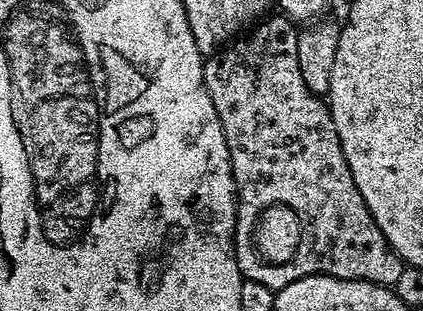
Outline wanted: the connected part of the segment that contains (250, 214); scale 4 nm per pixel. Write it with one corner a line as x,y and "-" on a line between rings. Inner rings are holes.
277,16
277,17
278,17
278,18
270,18
270,17
267,17
267,18
266,18
266,19
265,19
265,20
262,20
262,21
259,21
259,22
258,22
258,23
257,23
257,25
255,25
255,26
254,26
254,27
253,27
253,29
251,29
251,30
250,30
250,31
249,31
249,33
247,33
247,34
246,34
246,35
245,35
245,36
242,36
242,37
239,37
239,38
238,38
238,39
237,39
237,40
234,40
234,41
231,41
231,42
230,42
230,43
229,43
229,45
227,45
227,46
226,46
226,47
225,47
225,48
222,48
222,49
219,49
219,50
218,50
218,51
217,51
217,52
215,52
215,53
213,53
213,54
211,54
211,55
209,55
209,57
207,57
207,58
206,58
206,59
205,59
205,62
204,62
204,84
205,84
205,85
206,85
206,91
207,91
207,92
208,92
208,96
212,96
212,104
213,104
213,105
214,105
214,107
215,107
215,108
216,108
216,116
220,116
220,124
221,124
221,125
222,125
222,127
223,127
223,128
224,128
224,140
225,140
225,141
226,141
226,143
227,143
227,144
228,144
228,152
229,152
229,153
230,153
230,163
231,163
231,164
232,164
232,172
233,172
233,173
234,173
234,188
235,188
235,191
238,191
238,192
242,192
242,189
244,189
244,188
245,188
245,186
283,186
283,188
284,188
284,189
286,189
286,191
284,191
284,192
283,192
283,194
282,194
282,198
283,198
283,200
284,200
284,201
286,201
286,202
287,202
287,204
288,204
288,205
290,205
290,206
291,206
291,208
292,208
292,209
294,209
294,214
295,214
295,216
296,216
296,217
298,217
298,227
296,227
296,228
295,228
295,230
294,230
294,235
292,235
292,236
291,236
291,238
286,238
286,239
284,239
284,240
283,240
283,242
281,242
281,240
280,240
280,239
278,239
278,238
274,238
274,230
273,230
273,226
278,226
278,225
280,225
280,224
281,224
281,222
282,222
282,218
281,218
281,216
280,216
280,215
278,215
278,214
274,214
274,215
272,215
272,216
271,216
271,218
266,218
266,219
264,219
264,220
263,220
263,222
262,222
262,227
260,227
260,228
259,228
259,230
258,230
258,226
257,226
257,222
258,222
258,210
257,210
257,208
256,208
256,207
254,207
254,206
253,206
253,204
252,204
252,203
250,203
250,202
246,202
246,203
245,203
245,202
244,202
244,201
243,201
243,202
242,202
242,203
241,203
241,205
239,205
239,207
238,207
238,219
237,219
237,220
236,220
236,224
235,224
235,225
234,225
234,248
235,248
235,251
237,251
237,256
238,256
238,266
239,266
239,267
240,267
240,269
241,269
241,270
242,270
242,276
243,276
243,279
246,279
246,280
249,280
249,281
251,281
251,282
259,282
259,283
260,283
260,284
264,284
264,285
265,285
265,286
267,286
267,287
268,287
268,289
270,289
270,290
272,290
272,291
275,291
275,292
277,292
277,291
280,291
280,290
283,290
283,289
284,289
284,287
285,287
285,286
287,286
287,285
288,285
288,284
292,284
292,283
293,283
293,282
295,282
295,281
296,281
296,280
300,280
300,279
301,279
301,278
303,278
303,277
304,277
304,276
312,276
312,275
313,275
313,274
327,274
327,275
328,275
328,276
332,276
332,277
333,277
333,278
343,278
343,279
344,279
344,280
364,280
364,281
365,281
365,282
371,282
371,283
372,283
372,284
380,284
380,285
381,285
381,286
388,286
388,287
391,287
391,288
392,288
392,287
393,287
393,286
394,286
394,285
395,285
395,284
396,284
396,280
397,280
397,279
398,279
398,277
400,277
400,272
401,272
401,271
402,271
402,268
403,268
403,265
404,265
404,263
403,263
403,261
402,261
402,259
401,259
401,258
399,258
399,256
398,256
398,253
397,253
397,252
395,252
395,250
391,250
391,249
390,249
390,245
388,245
388,243
386,243
386,237
385,237
385,236
384,236
384,232
380,232
380,228
376,228
376,220
372,220
372,212
368,212
368,204
364,204
364,196
360,196
360,188
356,188
356,180
352,180
352,168
348,168
348,160
344,160
344,148
340,148
340,136
336,136
336,124
332,124
332,116
331,116
331,115
330,115
330,108
329,108
329,105
327,105
327,103
326,103
326,102
325,102
325,101
323,101
323,99
322,99
322,98
321,98
321,97
319,97
319,95
316,95
316,94
313,94
313,93
312,93
312,92
311,92
311,90
310,90
310,89
309,89
309,88
308,88
308,84
304,84
304,76
300,76
300,60
296,60
296,44
297,44
297,43
298,43
298,35
299,35
299,33
300,33
300,30
299,30
299,27
298,27
298,26
297,26
297,25
295,25
295,23
293,23
293,22
291,22
291,21
290,21
290,19
289,19
289,18
287,18
287,17
285,17
285,16
-
257,230
258,230
258,246
259,246
259,248
260,248
260,249
262,249
262,254
257,254
257,252
256,252
256,251
254,251
254,233
256,233
256,232
257,232

